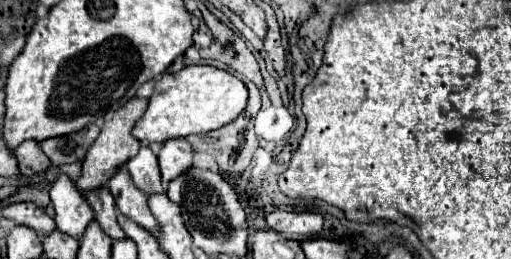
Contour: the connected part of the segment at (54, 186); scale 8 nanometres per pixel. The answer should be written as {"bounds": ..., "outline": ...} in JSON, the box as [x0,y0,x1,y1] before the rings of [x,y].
{"bounds":[51,175,93,239],"outline":[[[57,175],[51,183],[51,201],[55,207],[57,229],[79,239],[93,219],[93,209],[89,209],[87,201],[67,175]]]}

